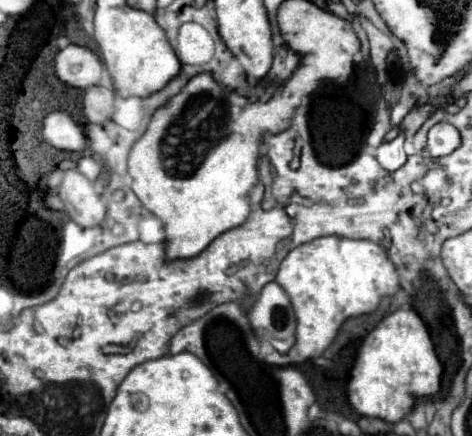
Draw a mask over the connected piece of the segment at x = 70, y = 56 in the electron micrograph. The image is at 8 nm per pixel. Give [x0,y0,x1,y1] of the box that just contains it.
[54,45,104,89]

